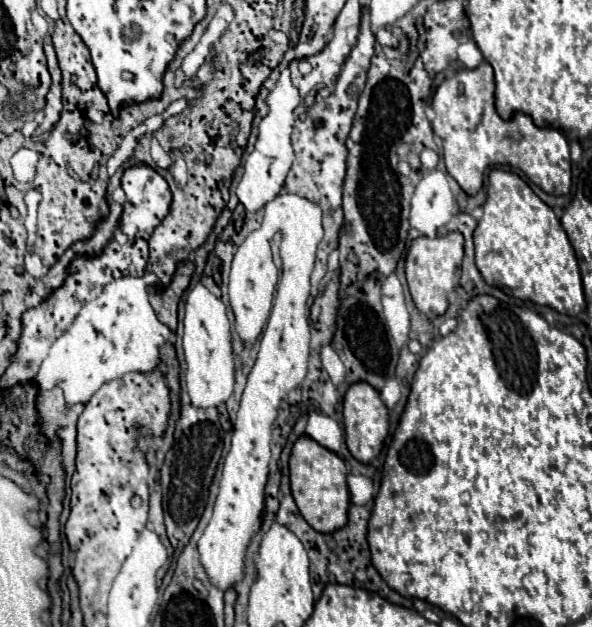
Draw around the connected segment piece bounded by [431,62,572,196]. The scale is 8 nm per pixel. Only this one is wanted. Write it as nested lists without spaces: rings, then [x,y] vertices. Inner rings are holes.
[[[482,62],[474,70],[464,68],[456,72],[452,78],[446,78],[438,86],[434,100],[431,100],[431,107],[434,110],[432,128],[434,128],[434,134],[442,140],[442,154],[444,154],[448,174],[460,184],[460,188],[468,196],[474,196],[482,188],[486,170],[494,166],[512,166],[522,170],[536,186],[540,186],[544,192],[552,196],[568,194],[572,186],[572,162],[566,136],[554,128],[538,128],[528,116],[522,116],[522,114],[516,114],[512,120],[502,120],[494,107],[494,95],[494,71],[488,62]]]

